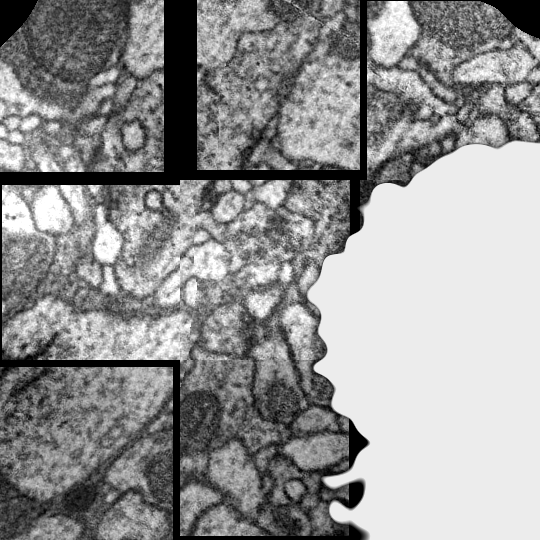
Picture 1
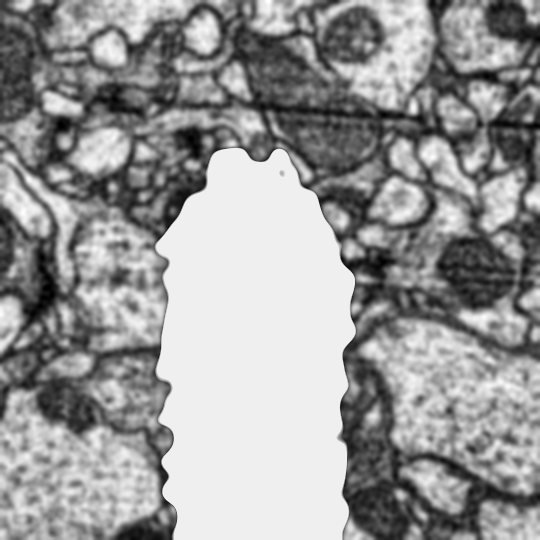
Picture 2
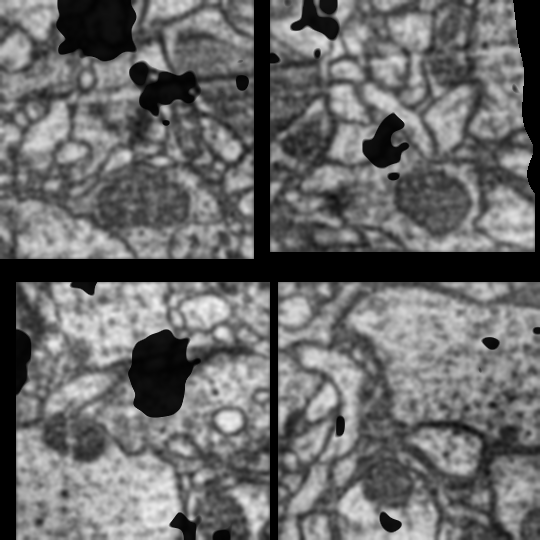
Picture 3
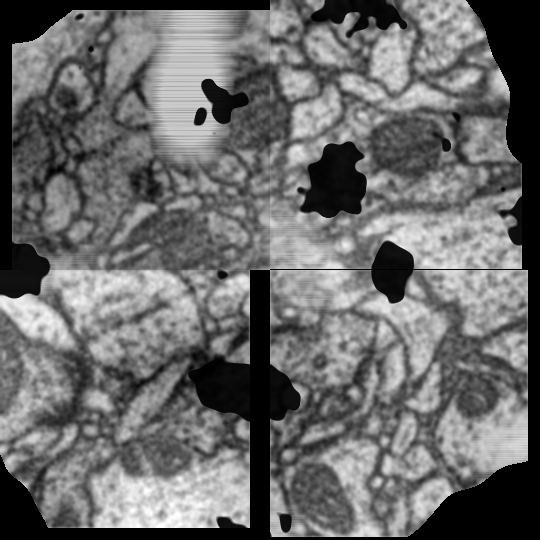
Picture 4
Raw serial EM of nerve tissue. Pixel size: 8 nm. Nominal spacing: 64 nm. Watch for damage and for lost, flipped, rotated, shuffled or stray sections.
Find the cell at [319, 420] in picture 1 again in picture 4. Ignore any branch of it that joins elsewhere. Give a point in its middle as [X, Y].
[296, 85]

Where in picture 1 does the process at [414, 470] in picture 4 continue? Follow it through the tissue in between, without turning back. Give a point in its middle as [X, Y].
[3, 156]

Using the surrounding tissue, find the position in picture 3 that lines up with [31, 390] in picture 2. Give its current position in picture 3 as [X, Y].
[33, 425]

